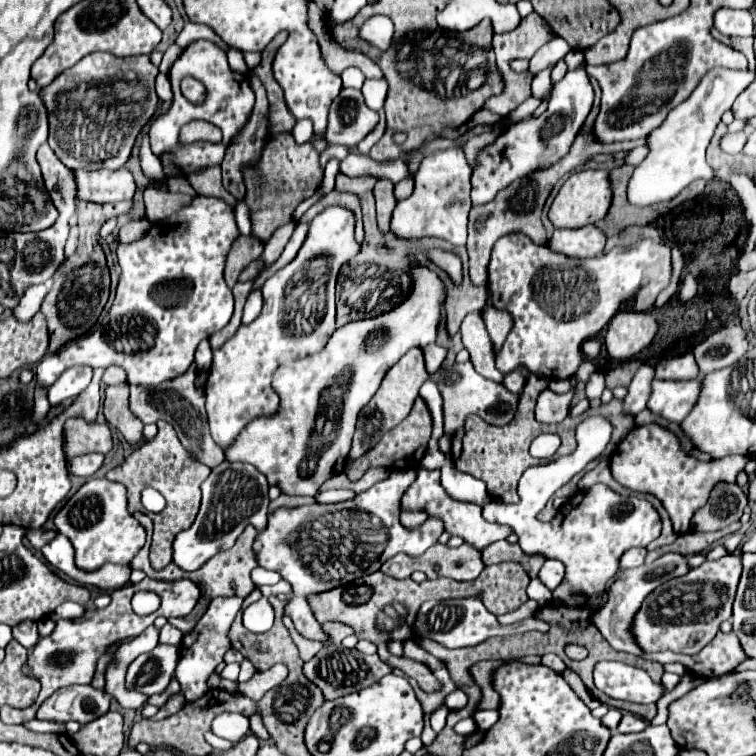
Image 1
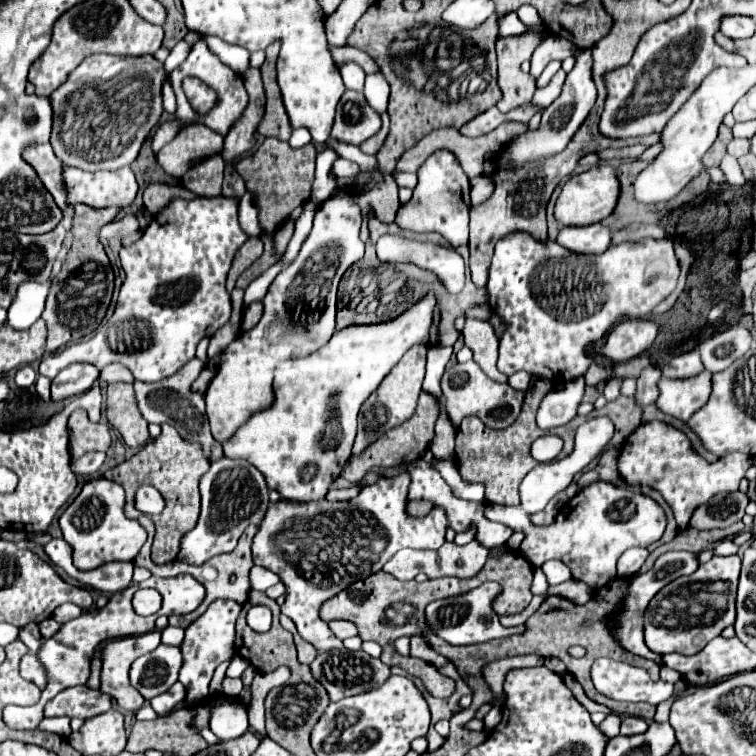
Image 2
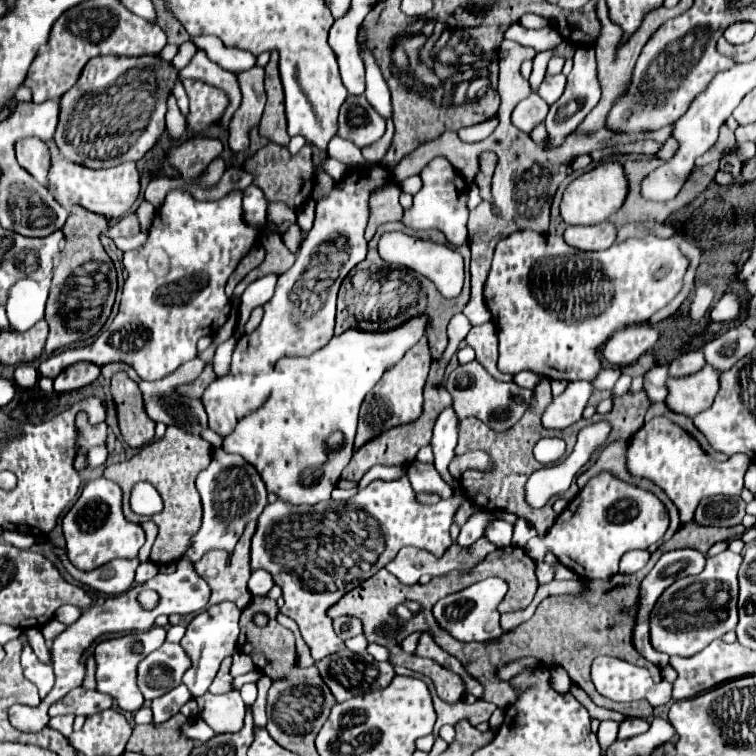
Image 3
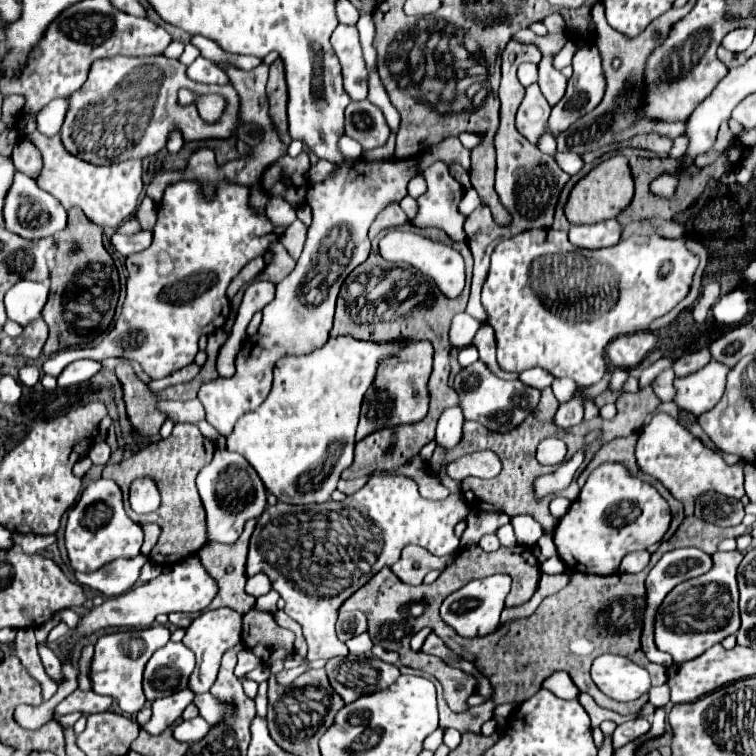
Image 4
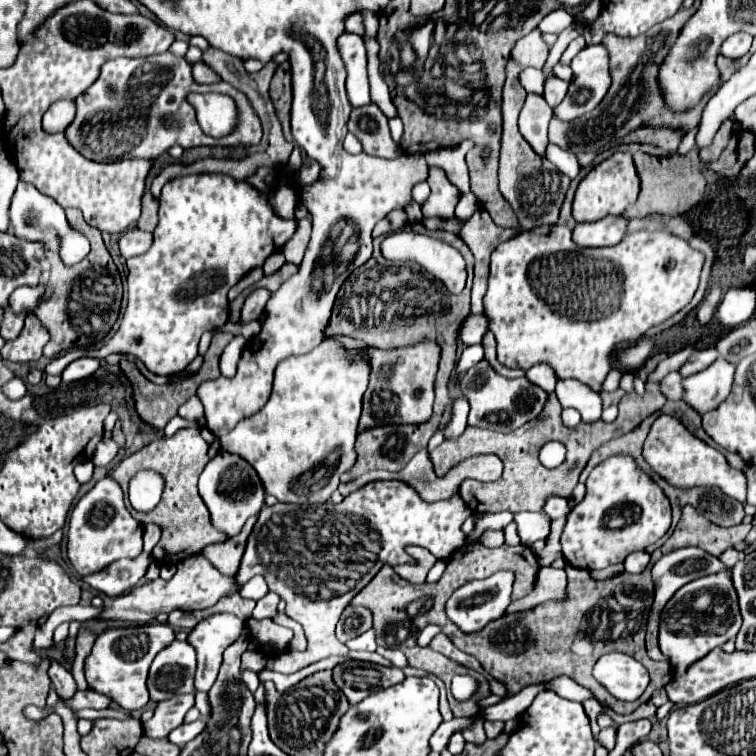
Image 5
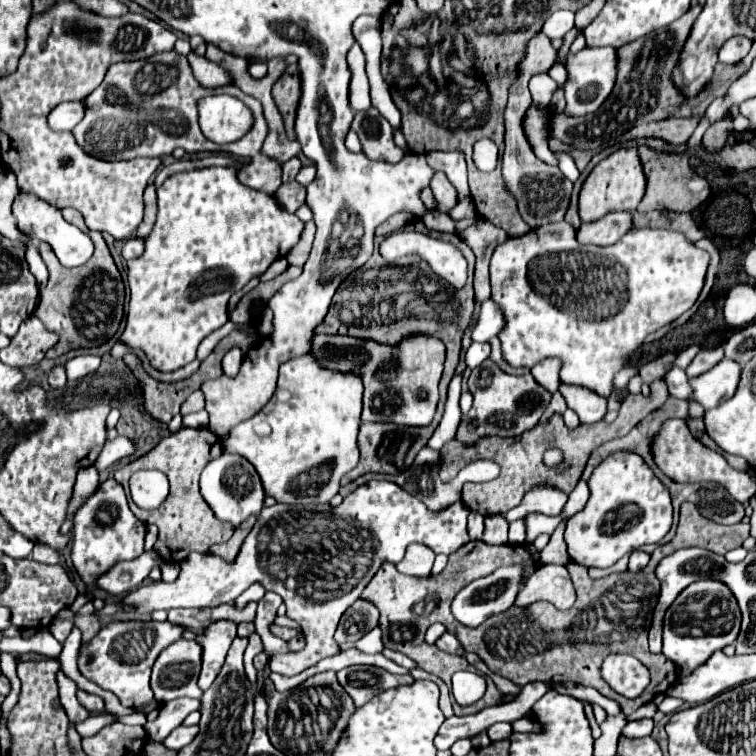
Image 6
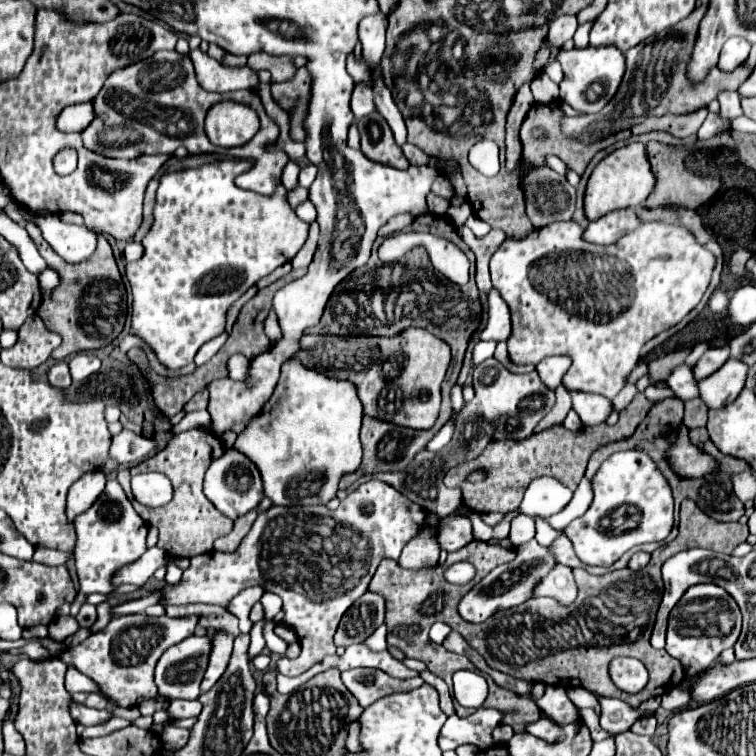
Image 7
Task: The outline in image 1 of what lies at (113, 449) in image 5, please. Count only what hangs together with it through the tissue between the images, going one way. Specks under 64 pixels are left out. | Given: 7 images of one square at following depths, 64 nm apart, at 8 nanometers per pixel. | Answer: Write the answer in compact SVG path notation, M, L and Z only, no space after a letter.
M82 454L68 460L68 470L74 476L84 476L84 478L94 476L102 466L102 460L104 460L104 454Z

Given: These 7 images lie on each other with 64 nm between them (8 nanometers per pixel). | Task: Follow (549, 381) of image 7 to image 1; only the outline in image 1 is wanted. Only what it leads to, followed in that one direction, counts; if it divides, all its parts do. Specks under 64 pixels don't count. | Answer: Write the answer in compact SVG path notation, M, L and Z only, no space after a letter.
M510 372L510 374L506 374L504 376L504 388L508 390L508 392L512 392L512 394L520 394L522 392L522 388L524 388L524 376L520 376L518 372Z

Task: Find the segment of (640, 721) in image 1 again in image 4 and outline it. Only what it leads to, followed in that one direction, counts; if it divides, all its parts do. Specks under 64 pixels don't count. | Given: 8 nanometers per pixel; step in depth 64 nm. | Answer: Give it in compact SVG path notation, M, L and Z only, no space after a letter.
M638 716L634 720L628 720L624 724L620 724L614 730L614 748L620 748L622 744L628 744L630 740L636 740L640 736L644 736L650 730L650 722L644 716Z

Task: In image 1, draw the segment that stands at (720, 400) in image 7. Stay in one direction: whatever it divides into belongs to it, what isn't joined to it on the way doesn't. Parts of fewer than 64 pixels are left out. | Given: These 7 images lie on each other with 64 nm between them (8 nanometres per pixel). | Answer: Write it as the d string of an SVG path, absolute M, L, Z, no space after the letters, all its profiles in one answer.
M700 378L686 382L652 380L652 392L646 408L668 422L682 422L698 398L698 386Z

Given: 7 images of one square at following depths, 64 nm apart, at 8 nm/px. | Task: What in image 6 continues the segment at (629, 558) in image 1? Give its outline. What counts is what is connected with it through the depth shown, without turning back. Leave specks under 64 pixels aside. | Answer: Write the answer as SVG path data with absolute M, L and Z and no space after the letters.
M632 552L630 554L630 562L628 562L628 570L630 572L640 572L642 568L646 568L648 560L650 560L650 554L646 554L646 552Z

